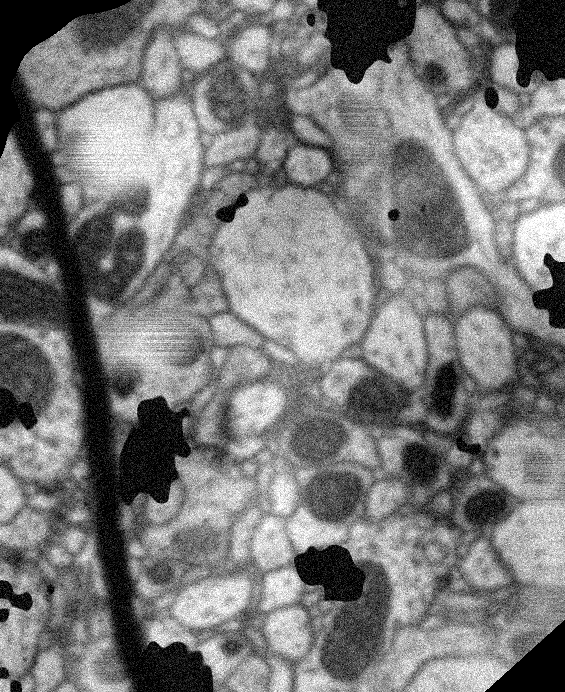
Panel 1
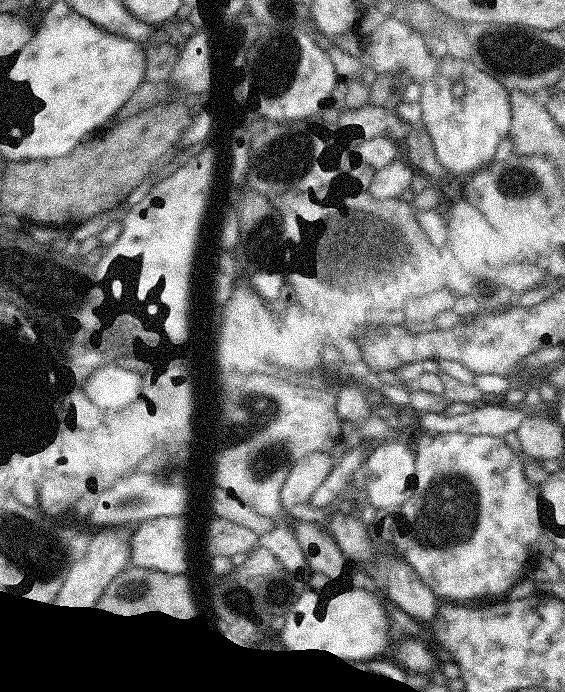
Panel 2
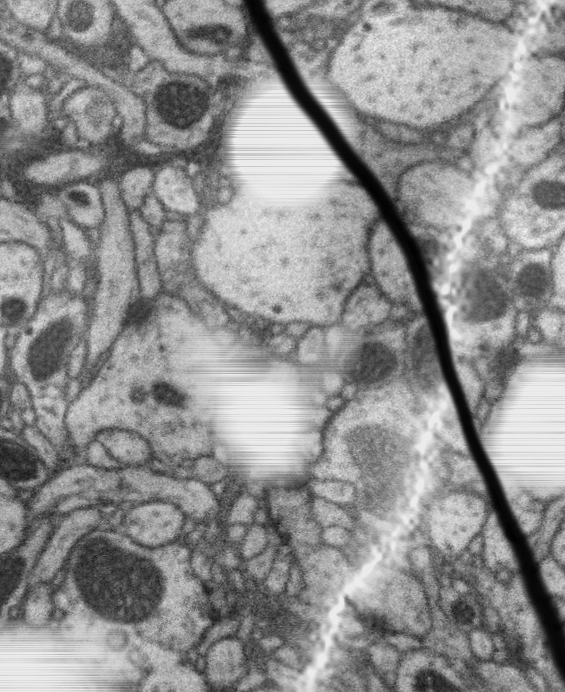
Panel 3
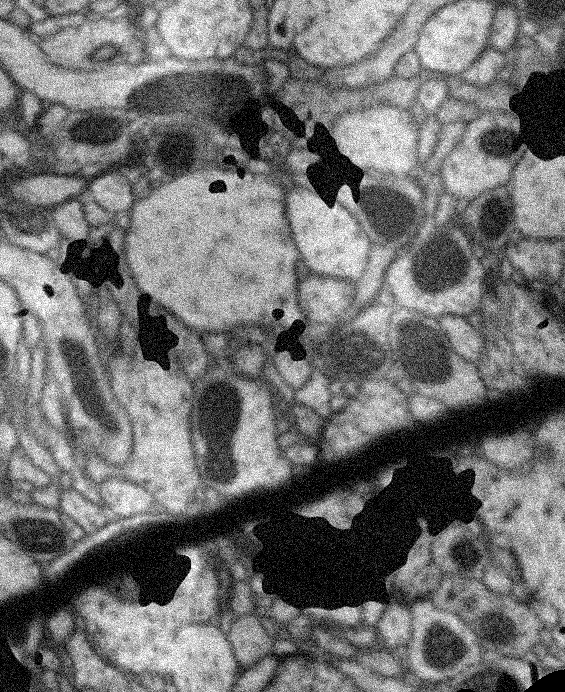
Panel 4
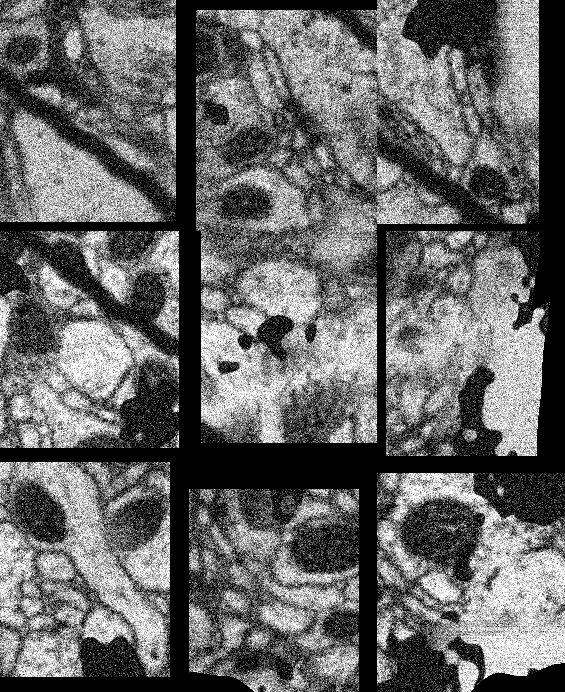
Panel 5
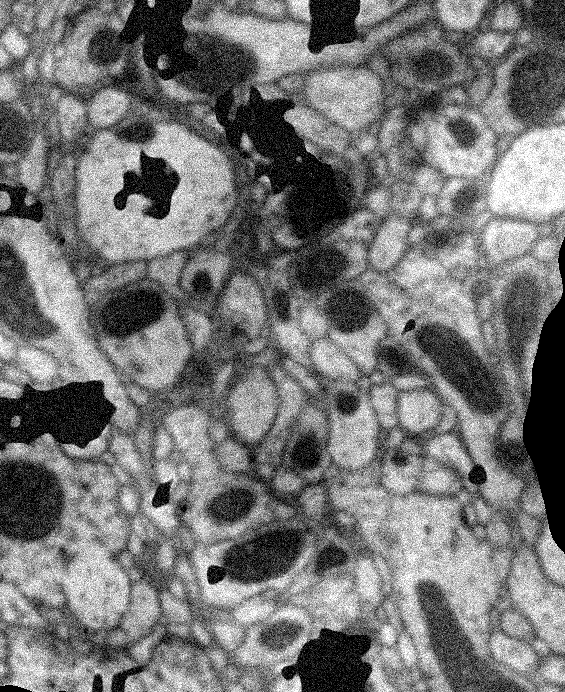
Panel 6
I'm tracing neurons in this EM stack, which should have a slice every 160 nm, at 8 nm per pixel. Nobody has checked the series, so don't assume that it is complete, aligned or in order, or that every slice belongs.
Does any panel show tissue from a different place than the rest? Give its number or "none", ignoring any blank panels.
none

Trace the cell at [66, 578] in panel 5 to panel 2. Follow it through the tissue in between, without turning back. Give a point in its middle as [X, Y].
[312, 470]

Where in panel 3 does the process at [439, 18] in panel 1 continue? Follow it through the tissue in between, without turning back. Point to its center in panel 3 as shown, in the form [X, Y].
[202, 23]

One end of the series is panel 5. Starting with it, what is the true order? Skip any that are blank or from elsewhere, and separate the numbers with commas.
5, 6, 1, 4, 3, 2

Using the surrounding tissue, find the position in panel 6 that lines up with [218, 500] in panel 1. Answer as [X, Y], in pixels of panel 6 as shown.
[290, 375]

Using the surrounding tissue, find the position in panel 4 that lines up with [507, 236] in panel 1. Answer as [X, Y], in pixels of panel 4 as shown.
[278, 50]

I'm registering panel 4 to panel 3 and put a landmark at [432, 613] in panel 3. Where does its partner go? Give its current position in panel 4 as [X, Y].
[442, 568]

